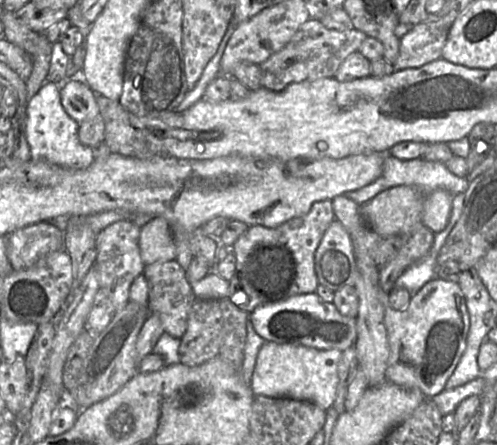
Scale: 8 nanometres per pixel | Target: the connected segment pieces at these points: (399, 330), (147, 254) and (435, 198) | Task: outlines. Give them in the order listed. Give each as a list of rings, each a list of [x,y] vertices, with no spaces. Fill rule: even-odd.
[[[436,276],[412,294],[404,309],[387,307],[384,323],[390,349],[386,380],[407,388],[417,387],[426,398],[443,391],[464,352],[469,330],[466,299],[458,282]]]
[[[154,217],[141,227],[139,249],[145,266],[176,259],[176,243],[165,218]]]
[[[442,189],[425,196],[421,221],[433,233],[438,233],[447,226],[454,196]]]

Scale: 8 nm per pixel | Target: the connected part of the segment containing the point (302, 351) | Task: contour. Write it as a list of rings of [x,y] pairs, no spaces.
[[[266,342],[258,352],[250,387],[254,395],[309,401],[326,411],[336,397],[341,355],[342,351],[337,349],[317,350],[295,344]]]

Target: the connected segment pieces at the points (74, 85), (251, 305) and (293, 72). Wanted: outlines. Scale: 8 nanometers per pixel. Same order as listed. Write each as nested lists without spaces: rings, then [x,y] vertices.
[[[70,78],[60,85],[61,103],[66,113],[78,124],[100,114],[97,94],[82,79]]]
[[[322,200],[315,202],[305,215],[290,219],[280,226],[249,227],[233,245],[236,269],[229,280],[227,298],[238,309],[250,314],[263,304],[315,293],[319,285],[315,271],[315,251],[334,219],[332,200]]]
[[[309,19],[303,23],[290,41],[279,52],[259,64],[261,87],[270,91],[282,91],[291,83],[319,78],[332,78],[343,61],[358,52],[367,35],[357,29],[337,31],[328,29],[318,20]]]

